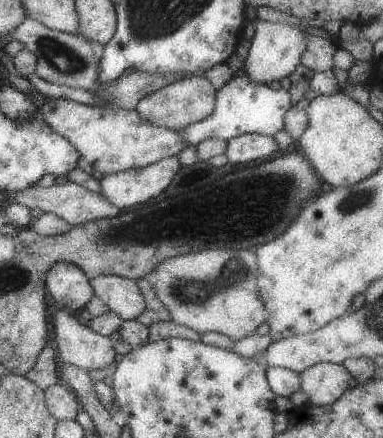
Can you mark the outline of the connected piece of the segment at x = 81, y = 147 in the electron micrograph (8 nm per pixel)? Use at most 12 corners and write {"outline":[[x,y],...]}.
{"outline":[[49,98],[37,111],[102,175],[187,146],[135,110]]}

